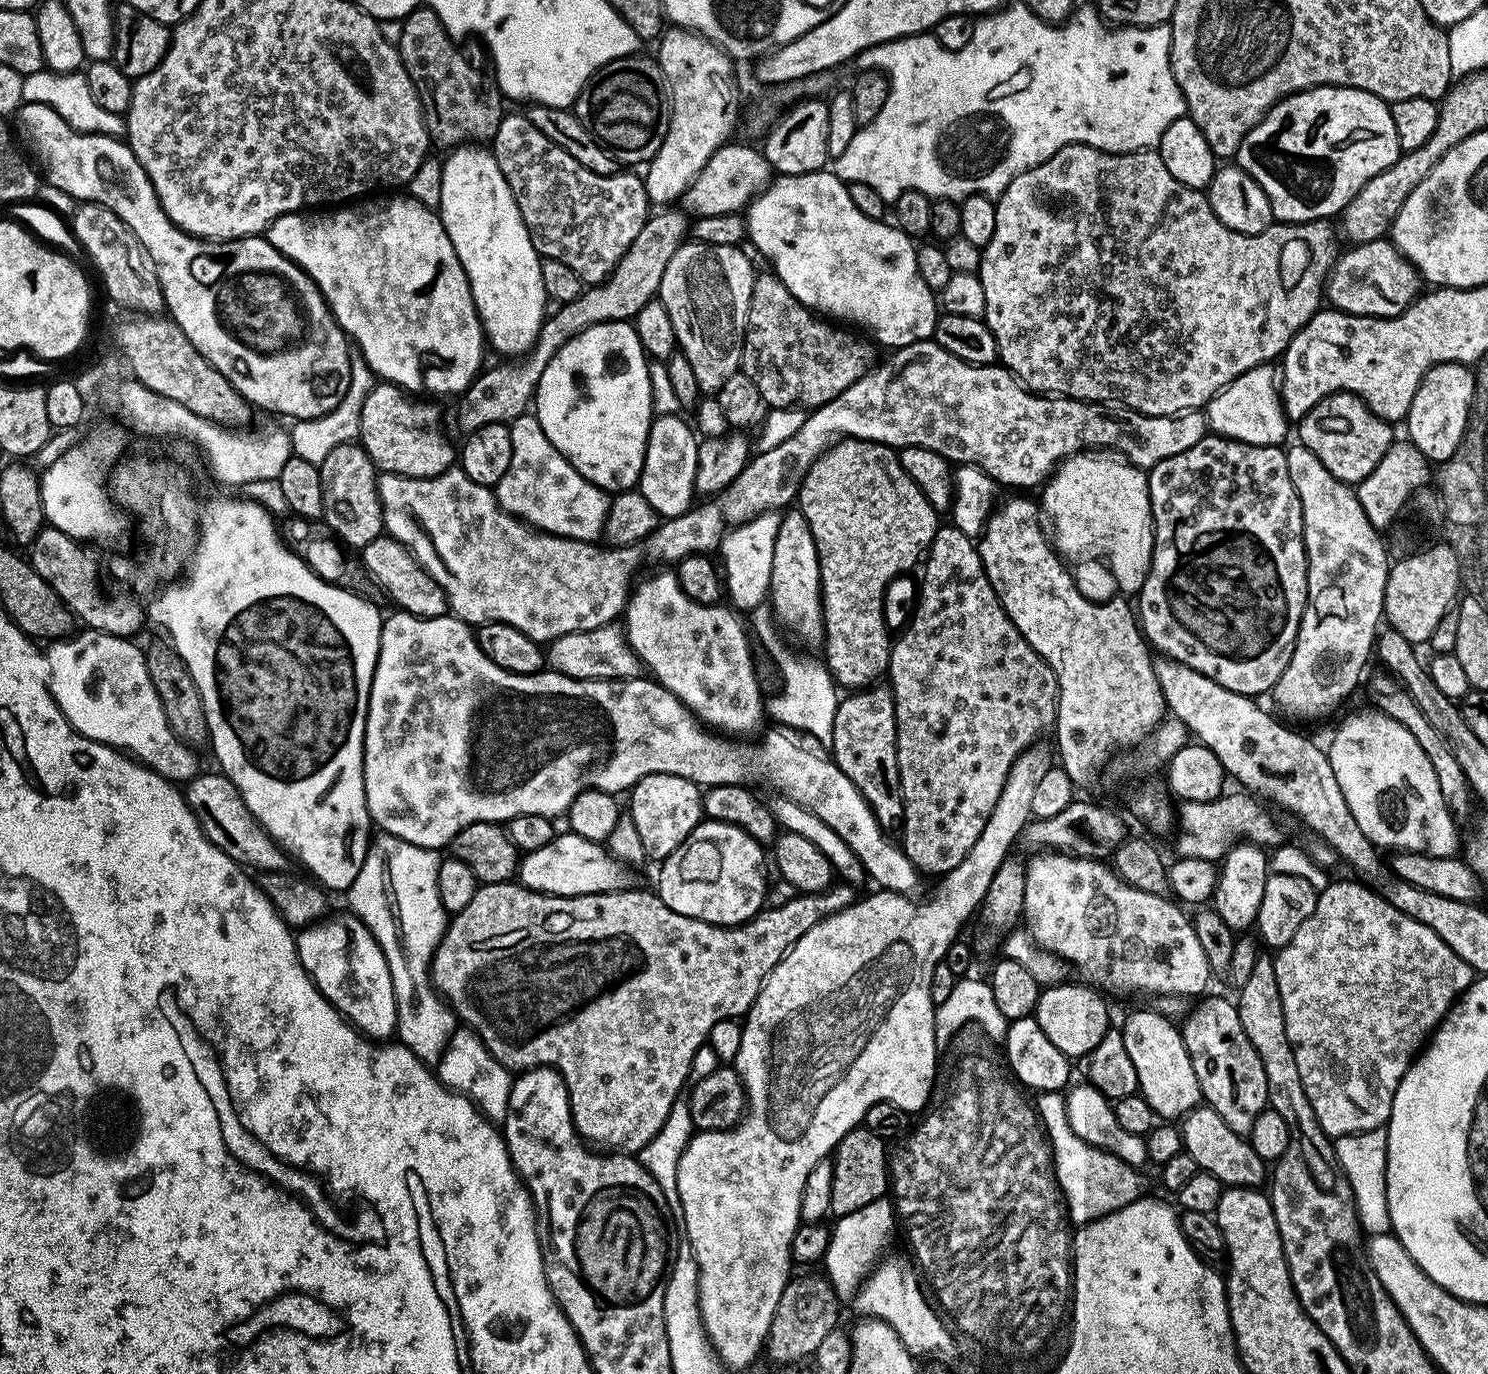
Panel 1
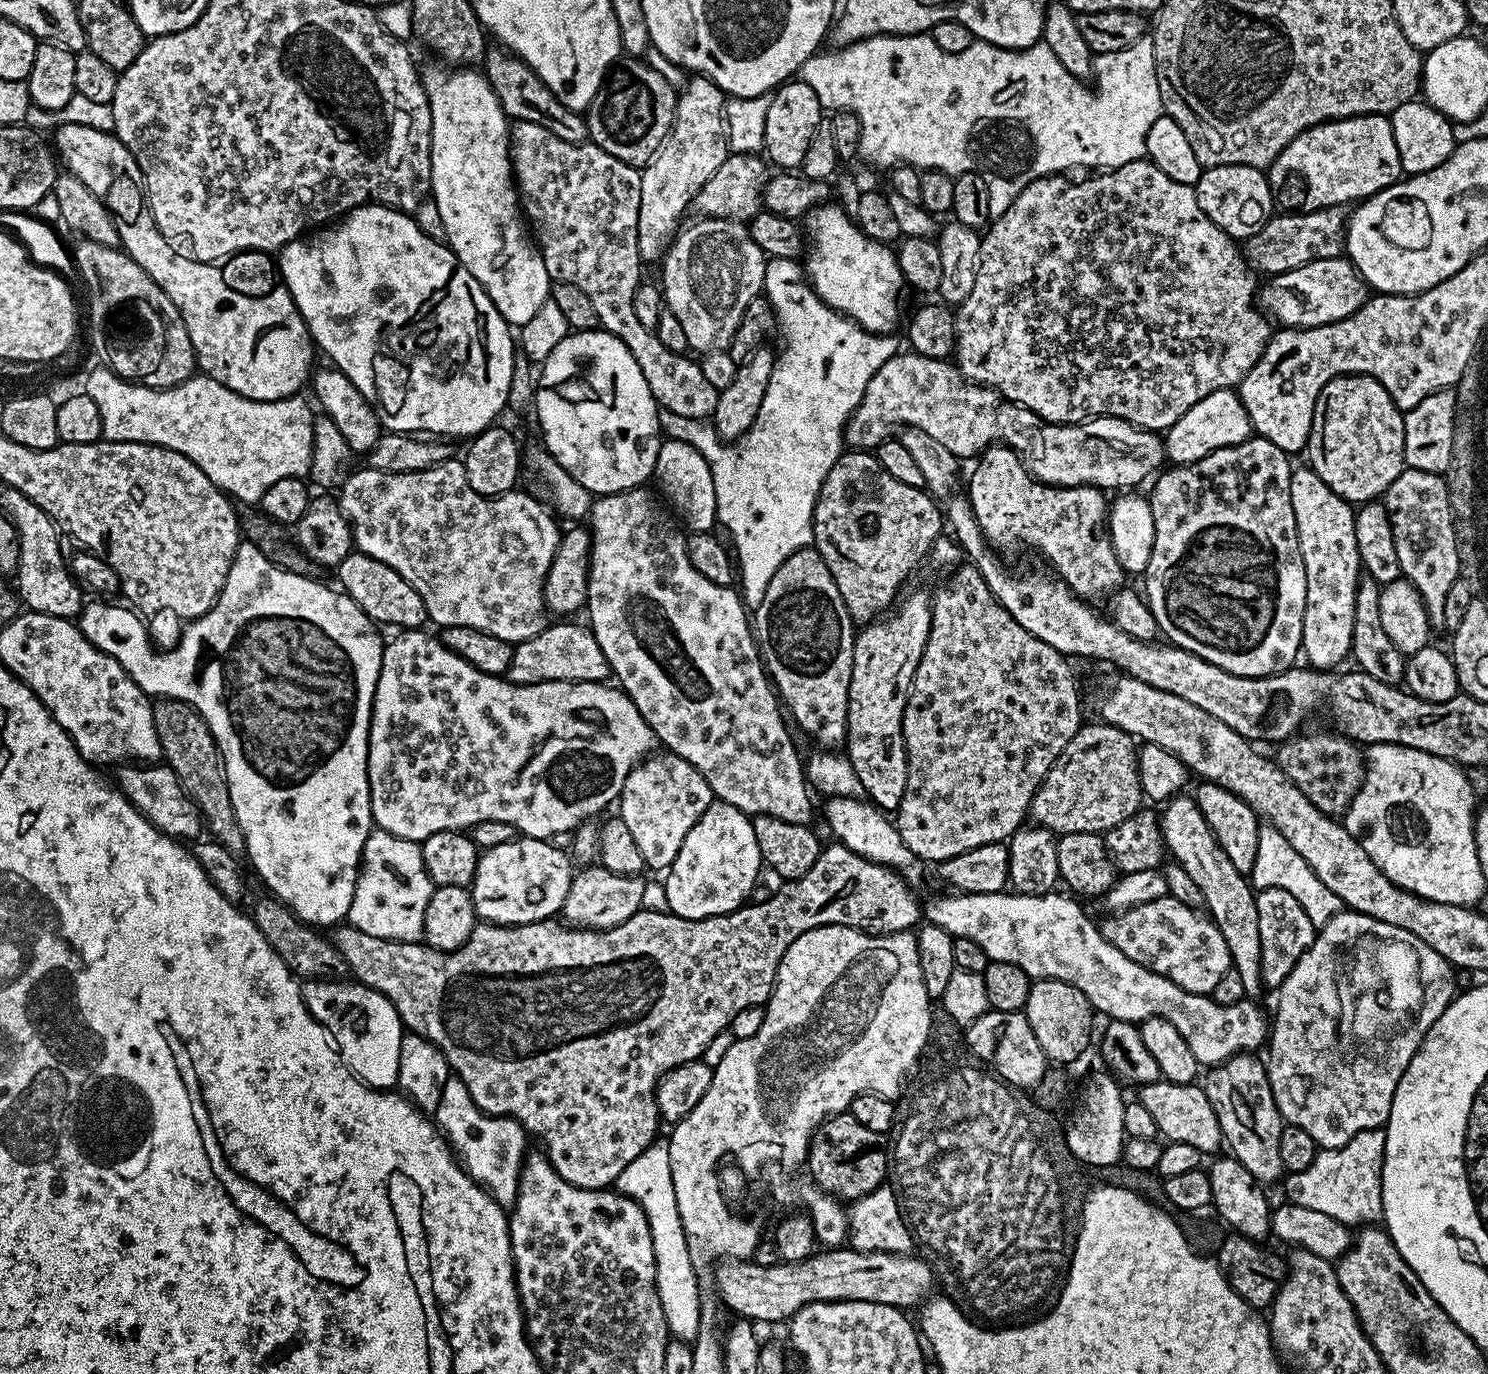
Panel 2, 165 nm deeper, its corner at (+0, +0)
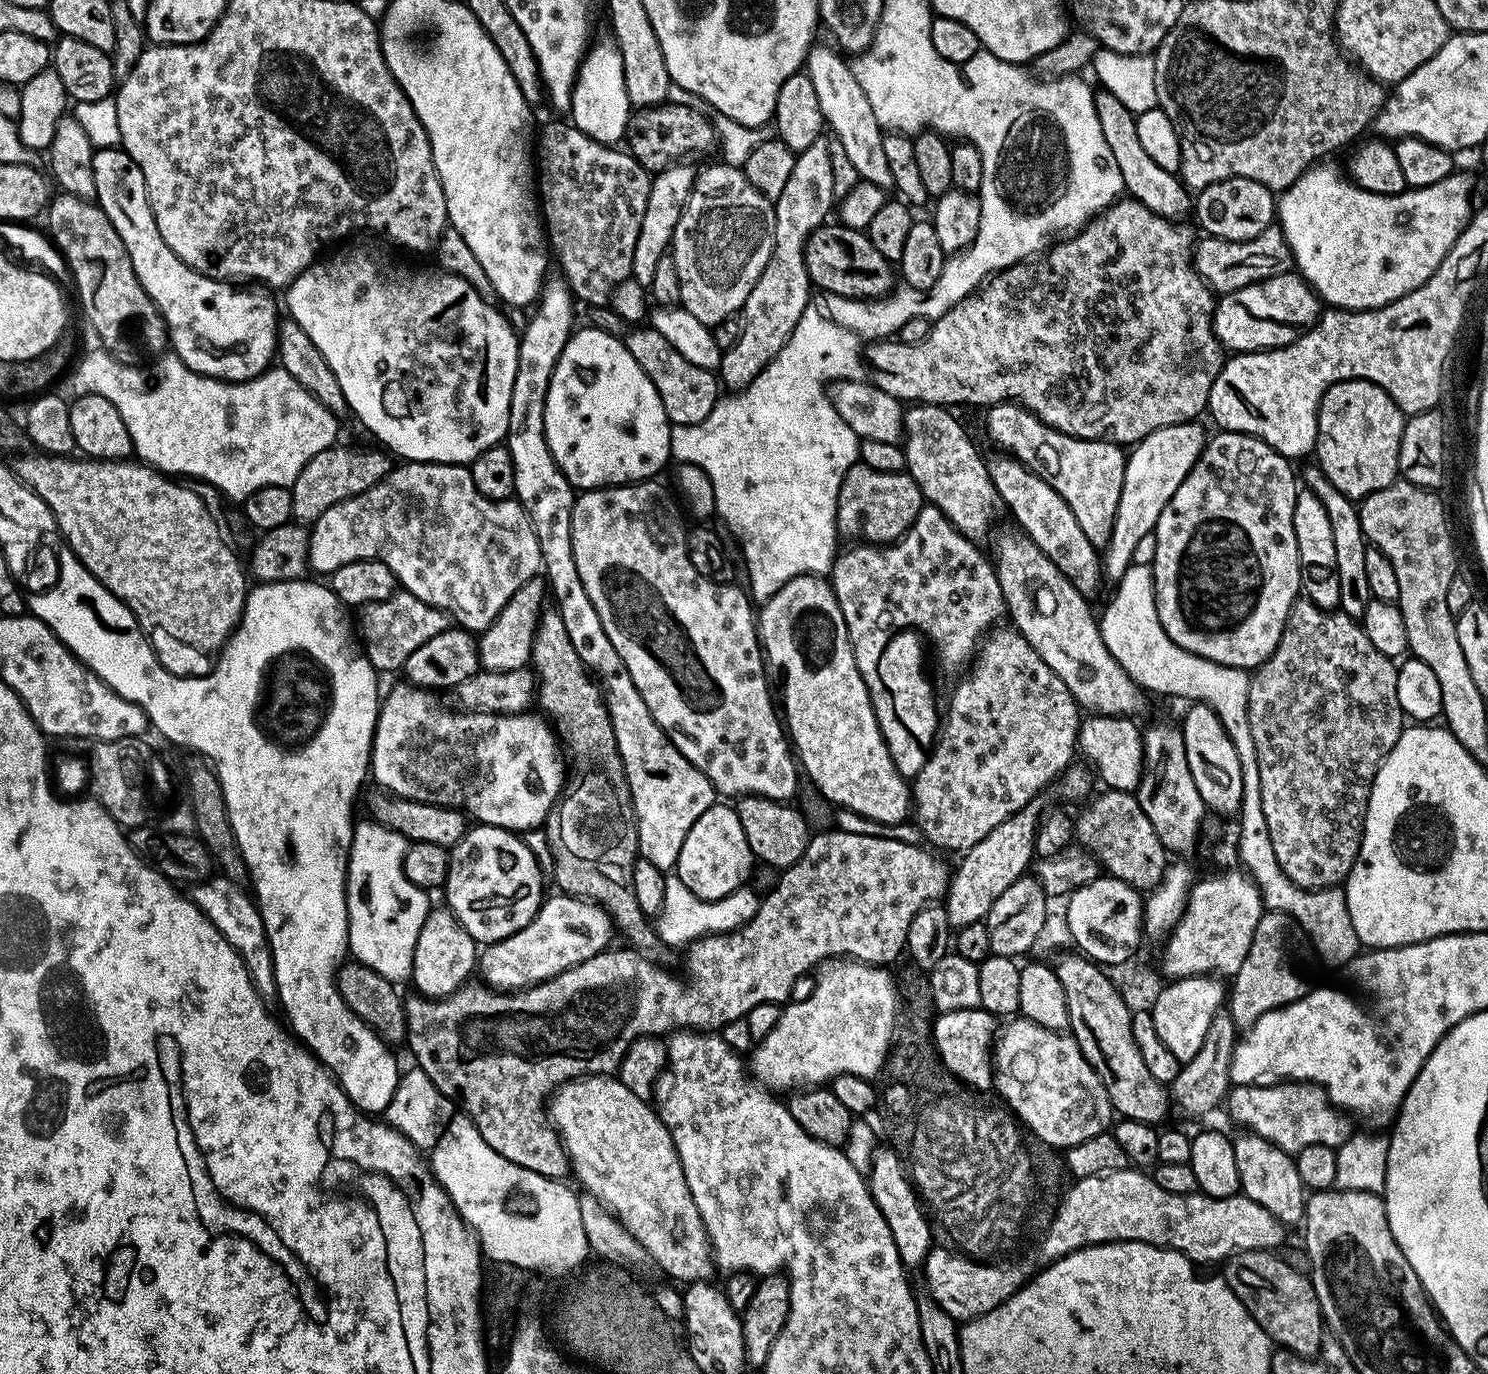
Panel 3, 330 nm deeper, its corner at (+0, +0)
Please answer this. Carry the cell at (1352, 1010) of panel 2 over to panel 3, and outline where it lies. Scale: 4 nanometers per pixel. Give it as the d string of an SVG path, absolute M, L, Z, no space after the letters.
M1281 1082L1279 1084L1269 1084L1267 1086L1236 1086L1229 1091L1226 1097L1226 1109L1240 1124L1245 1124L1247 1131L1253 1136L1261 1136L1264 1140L1269 1140L1274 1146L1278 1146L1289 1154L1294 1154L1302 1150L1302 1146L1330 1146L1339 1148L1340 1145L1348 1141L1353 1135L1353 1121L1336 1105L1328 1100L1328 1096L1319 1084L1305 1084L1303 1082Z

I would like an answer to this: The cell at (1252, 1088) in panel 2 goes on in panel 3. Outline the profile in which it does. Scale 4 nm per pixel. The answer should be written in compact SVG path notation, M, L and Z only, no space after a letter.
M1243 1135L1232 1140L1234 1158L1238 1162L1240 1192L1249 1196L1254 1202L1258 1202L1258 1206L1270 1210L1270 1214L1274 1214L1274 1218L1278 1218L1281 1224L1299 1225L1304 1218L1306 1189L1302 1178L1298 1178L1295 1159L1261 1136Z

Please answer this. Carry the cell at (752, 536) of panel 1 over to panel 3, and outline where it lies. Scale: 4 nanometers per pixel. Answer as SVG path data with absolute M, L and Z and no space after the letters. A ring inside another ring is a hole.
M904 286L897 287L894 294L877 299L852 299L822 291L809 295L806 310L802 310L802 318L798 318L798 326L794 326L786 346L782 346L778 355L762 370L759 380L731 394L721 395L714 410L710 410L702 422L672 424L671 459L677 465L698 466L706 478L710 478L710 486L714 486L716 516L724 519L725 526L736 535L744 551L744 560L748 563L747 587L753 601L769 600L790 582L790 578L827 577L831 573L838 555L838 490L846 470L857 463L860 440L854 430L842 422L838 410L834 410L826 386L842 380L858 380L865 375L866 346L899 333L905 317L900 316L896 308L903 304L905 307L909 296L909 289ZM761 386L769 388L776 396L760 396Z

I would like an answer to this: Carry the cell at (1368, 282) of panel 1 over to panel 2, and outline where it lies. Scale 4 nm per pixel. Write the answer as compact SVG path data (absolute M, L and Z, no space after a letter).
M1335 256L1306 266L1298 266L1289 272L1282 272L1271 277L1269 284L1261 283L1258 288L1258 304L1277 325L1286 328L1317 328L1323 324L1333 324L1350 314L1354 314L1370 299L1370 289L1360 276L1360 271L1351 260Z

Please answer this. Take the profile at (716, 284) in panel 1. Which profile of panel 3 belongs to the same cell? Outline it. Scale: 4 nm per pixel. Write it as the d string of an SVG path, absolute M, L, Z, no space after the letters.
M723 162L712 164L709 168L701 167L697 171L690 198L678 218L670 245L674 270L678 272L678 286L682 286L680 304L683 308L709 326L720 324L728 316L736 316L743 309L746 298L750 298L754 282L758 282L762 270L766 270L766 262L770 262L775 221L773 201L767 200L747 180L741 169L731 168Z

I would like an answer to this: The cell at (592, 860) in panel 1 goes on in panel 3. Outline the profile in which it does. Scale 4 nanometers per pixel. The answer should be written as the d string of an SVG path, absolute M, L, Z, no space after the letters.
M477 823L469 827L448 857L447 907L472 939L487 946L510 938L536 917L545 899L544 876L527 839L506 828Z

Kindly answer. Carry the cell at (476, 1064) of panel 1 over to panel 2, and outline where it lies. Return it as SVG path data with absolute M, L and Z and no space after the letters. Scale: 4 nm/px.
M455 1074L449 1075L446 1086L442 1086L434 1120L464 1171L477 1184L484 1185L501 1206L515 1204L516 1191L520 1185L520 1168L526 1155L526 1133L519 1120L513 1120L510 1116L490 1116L483 1112L474 1098L470 1098L470 1090L466 1090Z

